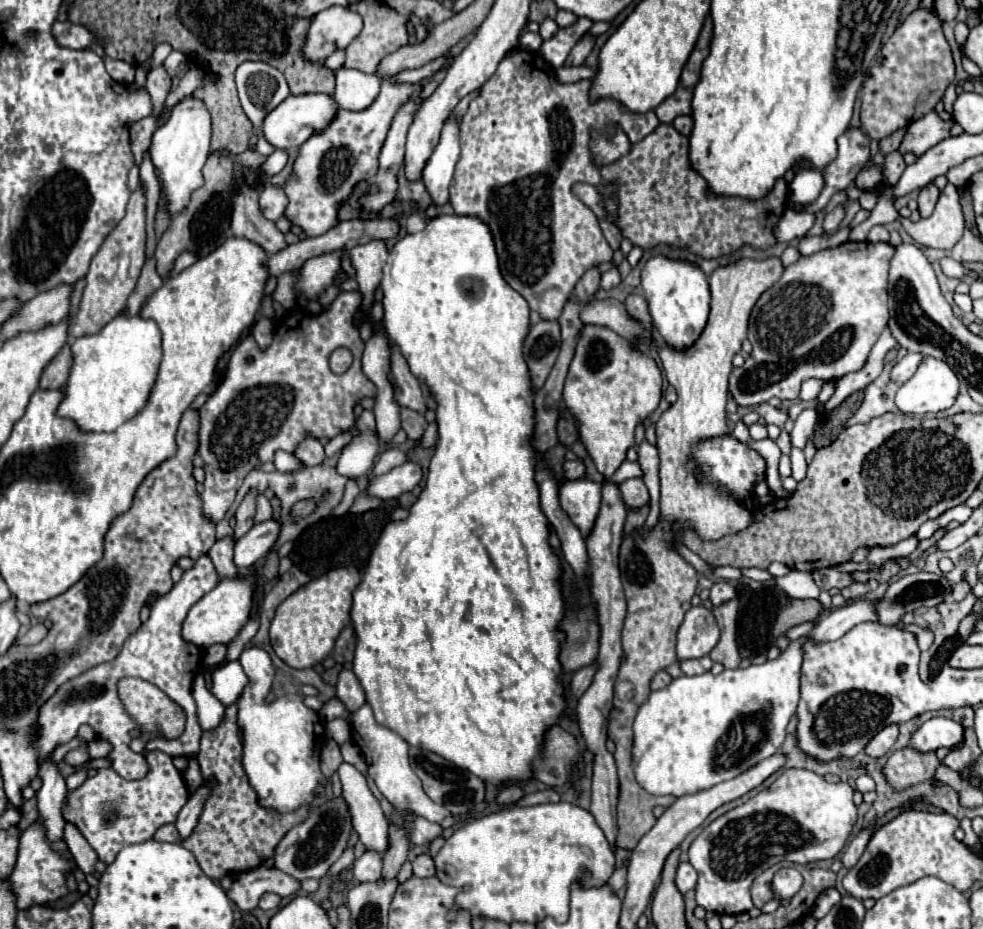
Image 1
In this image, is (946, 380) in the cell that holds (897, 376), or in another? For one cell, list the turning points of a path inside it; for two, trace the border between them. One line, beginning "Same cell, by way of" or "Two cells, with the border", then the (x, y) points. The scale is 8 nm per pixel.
Two cells, with the border (898, 387), (902, 386), (914, 375), (925, 356)

